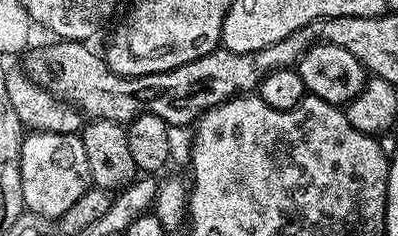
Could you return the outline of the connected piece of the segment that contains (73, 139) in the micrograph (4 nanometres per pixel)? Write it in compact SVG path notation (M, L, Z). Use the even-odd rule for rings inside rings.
M67 131L25 134L20 146L20 176L25 208L44 219L59 220L78 197L90 190L92 179L81 136Z

